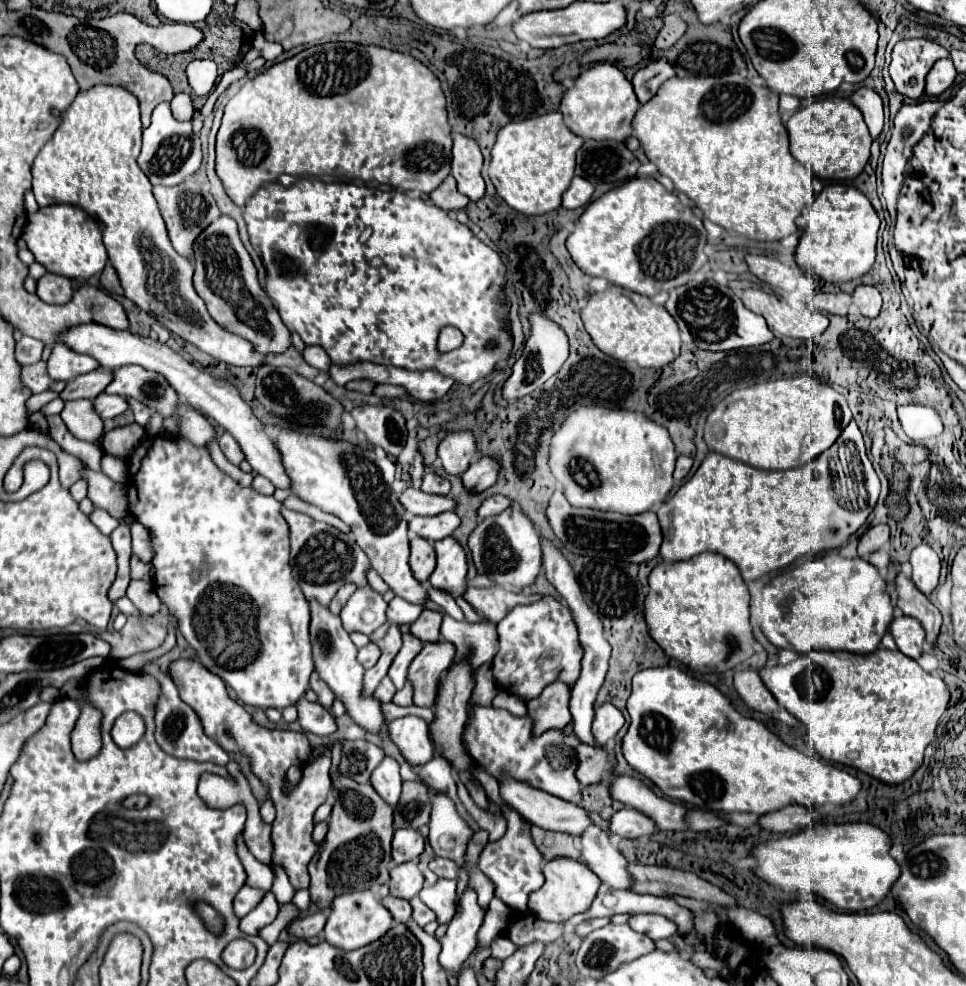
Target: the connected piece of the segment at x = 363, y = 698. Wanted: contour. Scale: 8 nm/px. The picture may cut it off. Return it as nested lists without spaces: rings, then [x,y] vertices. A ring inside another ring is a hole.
[[[310,601],[310,611],[312,611],[312,619],[310,619],[310,643],[312,643],[312,659],[314,659],[314,669],[318,671],[318,675],[322,677],[322,681],[326,685],[330,685],[330,689],[334,691],[334,695],[344,703],[346,713],[352,717],[352,721],[362,727],[368,733],[378,735],[382,731],[382,727],[386,725],[384,713],[382,713],[382,703],[374,697],[374,695],[364,695],[364,667],[356,661],[356,645],[350,641],[348,633],[344,631],[340,617],[332,615],[328,611],[328,607],[322,607],[320,603]]]

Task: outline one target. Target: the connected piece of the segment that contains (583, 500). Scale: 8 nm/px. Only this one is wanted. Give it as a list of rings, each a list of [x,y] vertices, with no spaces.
[[[578,407],[578,411],[570,413],[562,427],[554,433],[550,445],[550,469],[554,477],[564,485],[566,499],[576,507],[600,509],[600,511],[616,511],[624,515],[640,515],[658,507],[670,493],[674,479],[674,463],[676,451],[674,443],[664,427],[646,419],[642,413],[634,411],[616,411],[604,407]]]

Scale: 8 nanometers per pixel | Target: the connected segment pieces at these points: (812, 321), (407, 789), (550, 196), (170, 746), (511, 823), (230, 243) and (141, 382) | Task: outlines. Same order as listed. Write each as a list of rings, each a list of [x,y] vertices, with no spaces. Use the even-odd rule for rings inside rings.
[[[746,289],[742,295],[742,301],[752,313],[762,315],[766,319],[774,335],[814,339],[822,335],[828,327],[828,317],[816,311],[814,307],[804,303],[790,305],[778,299],[776,295],[760,289]]]
[[[406,781],[402,795],[394,807],[394,829],[420,829],[430,819],[430,797],[422,783]]]
[[[552,111],[534,119],[526,121],[514,121],[502,127],[498,131],[496,145],[492,147],[492,161],[490,161],[490,179],[498,191],[498,195],[516,211],[524,215],[542,215],[550,213],[560,207],[562,193],[568,189],[572,177],[574,177],[574,165],[576,165],[576,151],[582,147],[584,139],[574,135],[562,121],[562,113]]]
[[[150,663],[142,669],[144,673],[150,673],[154,675],[158,681],[160,681],[160,687],[162,687],[162,695],[160,695],[160,701],[158,701],[158,711],[156,711],[156,743],[162,747],[164,753],[172,755],[172,757],[178,757],[178,759],[190,759],[190,761],[212,761],[216,765],[226,765],[230,759],[228,759],[228,753],[216,745],[212,739],[208,739],[202,731],[202,723],[196,715],[196,711],[192,711],[178,695],[178,689],[172,681],[172,677],[164,671],[158,669],[158,665]]]
[[[505,805],[501,809],[502,816],[506,819],[507,829],[500,841],[490,841],[484,851],[480,853],[478,867],[486,871],[486,875],[496,885],[496,897],[500,897],[512,911],[522,913],[526,911],[526,899],[532,891],[540,889],[544,883],[542,875],[542,853],[534,847],[530,839],[530,823],[526,821],[517,811]]]
[[[220,215],[202,231],[202,235],[198,235],[198,239],[194,241],[194,263],[194,289],[206,303],[210,317],[220,327],[226,327],[226,331],[250,341],[254,351],[260,351],[262,355],[280,355],[292,345],[290,331],[282,323],[274,303],[260,287],[256,267],[250,253],[240,241],[238,225],[234,223],[234,219]]]
[[[126,365],[114,369],[114,379],[106,387],[106,393],[120,397],[134,397],[148,407],[156,409],[164,417],[170,417],[178,405],[178,395],[166,383],[166,379],[154,371],[146,371],[138,365]]]

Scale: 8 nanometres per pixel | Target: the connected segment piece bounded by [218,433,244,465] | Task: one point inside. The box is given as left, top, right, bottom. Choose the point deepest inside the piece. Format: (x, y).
(231, 449)

